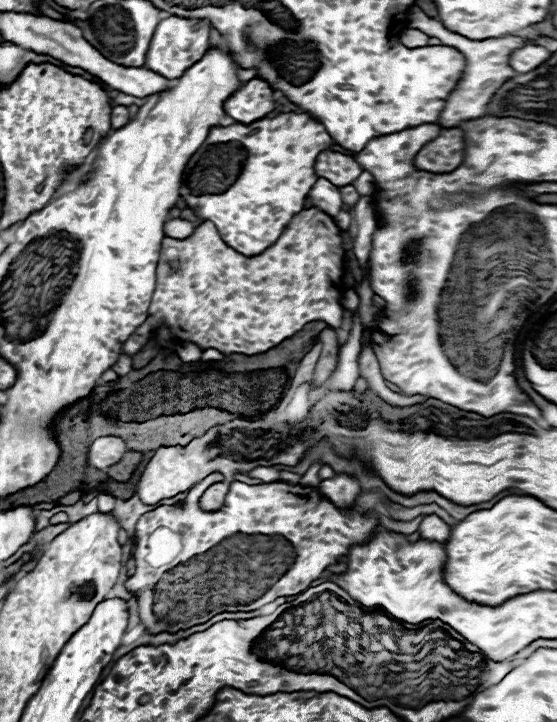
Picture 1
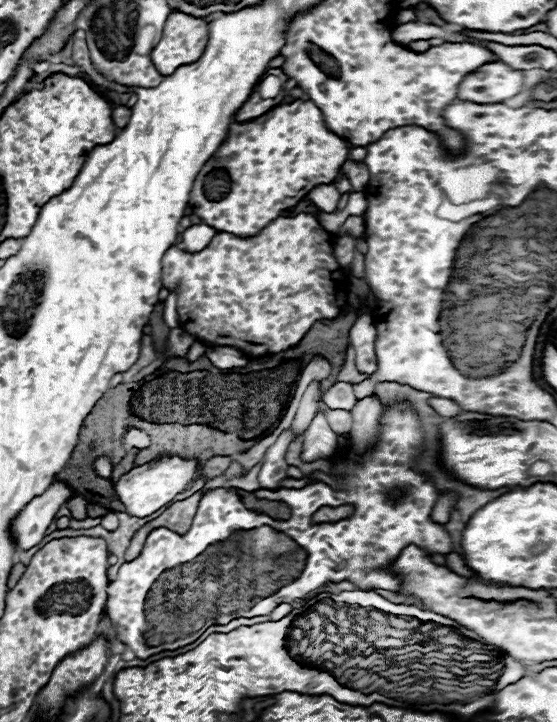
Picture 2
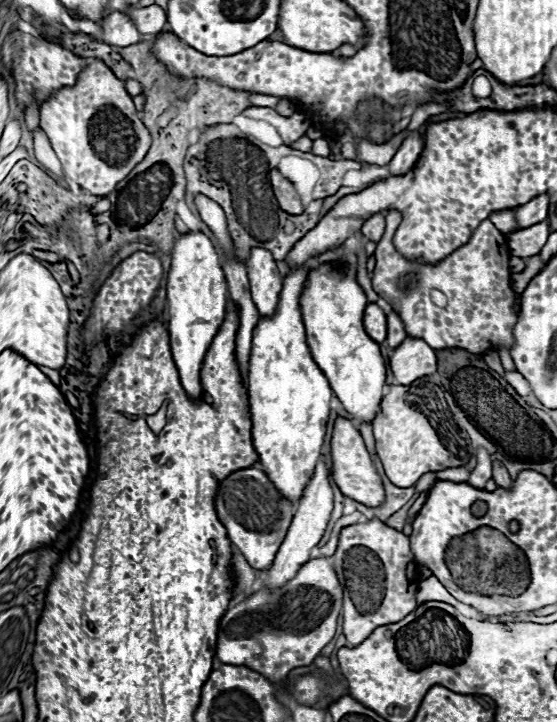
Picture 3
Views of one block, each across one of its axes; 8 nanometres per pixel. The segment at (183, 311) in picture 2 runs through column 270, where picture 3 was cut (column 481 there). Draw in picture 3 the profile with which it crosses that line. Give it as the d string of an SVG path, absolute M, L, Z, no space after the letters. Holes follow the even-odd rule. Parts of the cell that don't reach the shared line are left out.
M394 208L388 210L386 214L386 232L380 238L378 246L376 246L376 268L372 272L372 286L376 290L378 296L382 296L384 300L388 300L388 304L400 314L404 328L410 336L422 338L424 342L428 342L434 350L442 350L442 348L464 348L472 354L486 354L486 352L498 352L500 348L510 350L514 346L514 324L518 320L516 310L514 310L514 300L516 300L516 292L510 288L512 280L510 280L510 248L508 248L508 240L506 236L490 222L484 220L470 236L470 240L456 248L452 254L448 254L442 262L428 266L422 262L412 262L402 258L394 244L392 244L392 236L398 228L402 220L402 214ZM430 290L440 290L448 296L448 306L446 308L438 308L432 300L430 300Z

